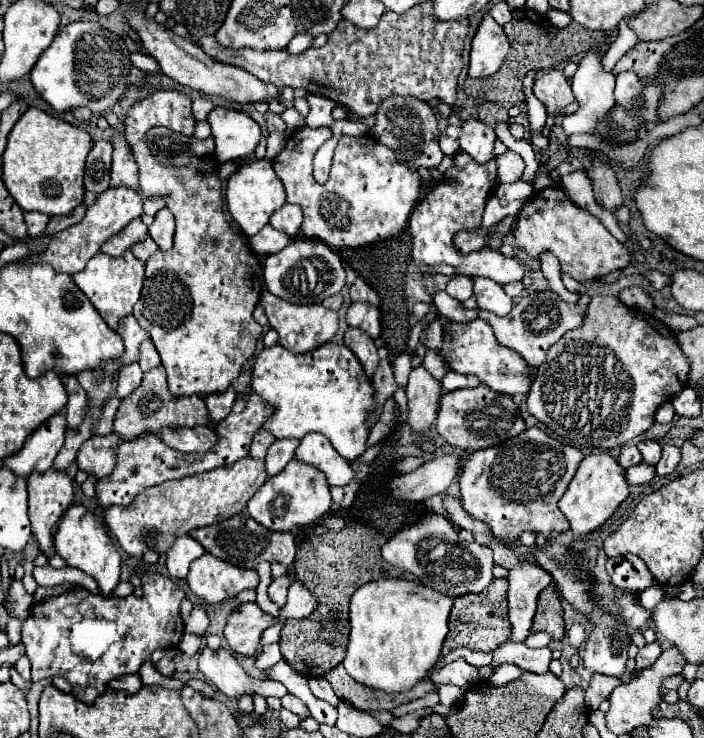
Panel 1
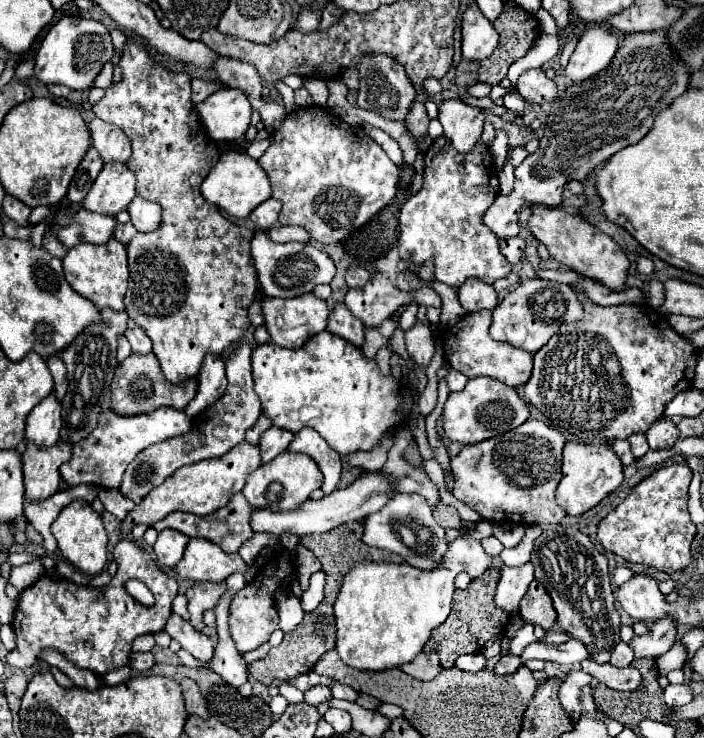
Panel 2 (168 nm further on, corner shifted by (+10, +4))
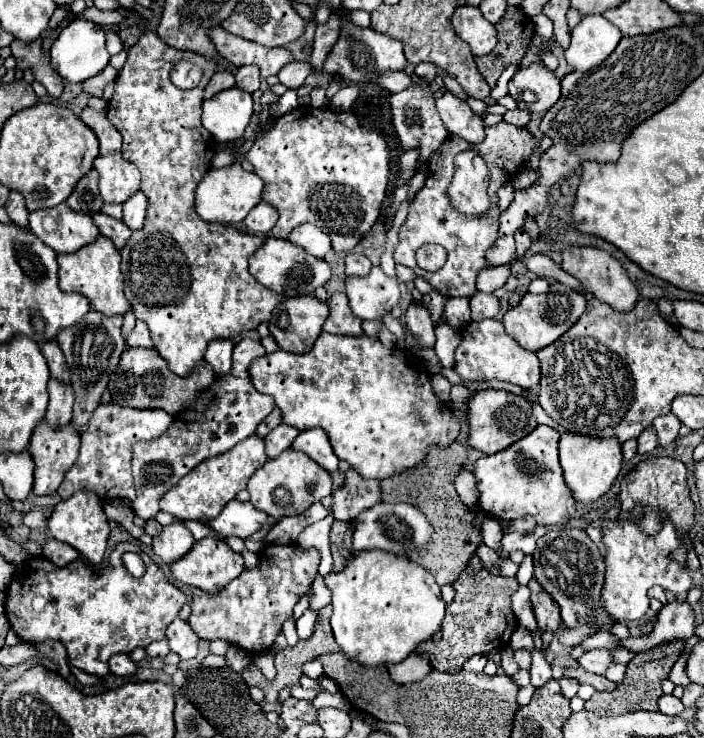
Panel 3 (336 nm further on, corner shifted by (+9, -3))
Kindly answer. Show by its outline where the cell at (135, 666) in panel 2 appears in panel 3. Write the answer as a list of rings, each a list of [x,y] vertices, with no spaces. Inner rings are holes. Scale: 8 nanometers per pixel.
[[[115,654],[109,660],[109,670],[117,676],[133,676],[137,672],[137,664],[131,660],[129,654]]]

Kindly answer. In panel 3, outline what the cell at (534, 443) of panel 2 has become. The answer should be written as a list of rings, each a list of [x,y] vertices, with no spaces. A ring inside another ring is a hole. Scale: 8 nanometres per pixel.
[[[537,426],[531,434],[517,440],[513,446],[491,456],[481,456],[473,464],[481,512],[501,522],[519,520],[529,514],[537,520],[539,526],[569,522],[575,512],[575,500],[563,480],[557,442],[557,430],[549,426]]]

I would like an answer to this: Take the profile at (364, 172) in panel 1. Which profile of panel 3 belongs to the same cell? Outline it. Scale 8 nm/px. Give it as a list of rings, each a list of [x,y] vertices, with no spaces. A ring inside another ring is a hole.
[[[299,106],[297,110],[293,110],[291,114],[285,114],[281,118],[275,120],[275,124],[261,136],[255,140],[253,148],[249,152],[241,155],[238,150],[234,151],[234,161],[242,163],[243,161],[248,161],[253,164],[253,170],[255,174],[265,182],[265,190],[263,190],[263,200],[267,204],[271,204],[277,212],[279,212],[279,220],[277,224],[273,226],[271,234],[275,238],[287,238],[289,232],[299,226],[299,224],[305,224],[305,222],[311,222],[315,226],[319,226],[321,230],[325,230],[325,234],[329,234],[331,242],[333,242],[333,250],[335,252],[351,252],[357,242],[361,240],[361,236],[371,230],[371,226],[375,224],[375,220],[379,218],[379,208],[385,200],[385,194],[387,194],[387,184],[389,184],[389,150],[387,150],[387,142],[385,138],[371,126],[371,124],[365,124],[361,118],[357,118],[355,112],[337,112],[337,110],[329,110],[329,108],[313,108],[313,106]]]

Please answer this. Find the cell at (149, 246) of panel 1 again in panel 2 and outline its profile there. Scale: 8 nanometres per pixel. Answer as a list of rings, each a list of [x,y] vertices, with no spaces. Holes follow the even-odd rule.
[[[118,223],[116,229],[114,229],[114,237],[116,237],[120,243],[124,243],[124,245],[126,245],[136,233],[138,233],[138,231],[136,231],[136,227],[134,227],[132,223],[124,223],[124,225]]]

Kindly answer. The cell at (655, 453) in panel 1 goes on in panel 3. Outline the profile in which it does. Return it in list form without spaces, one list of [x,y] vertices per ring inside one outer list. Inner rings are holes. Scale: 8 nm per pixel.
[[[653,428],[643,430],[641,436],[637,438],[637,454],[641,454],[641,456],[651,454],[655,450],[655,446],[657,446],[657,434],[655,434],[655,430]]]

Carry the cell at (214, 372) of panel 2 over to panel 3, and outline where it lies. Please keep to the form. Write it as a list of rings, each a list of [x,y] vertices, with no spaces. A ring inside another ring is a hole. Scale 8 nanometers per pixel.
[[[219,340],[219,342],[211,342],[209,344],[209,348],[205,352],[205,362],[213,368],[217,378],[229,376],[231,350],[233,350],[233,342],[231,340]]]

